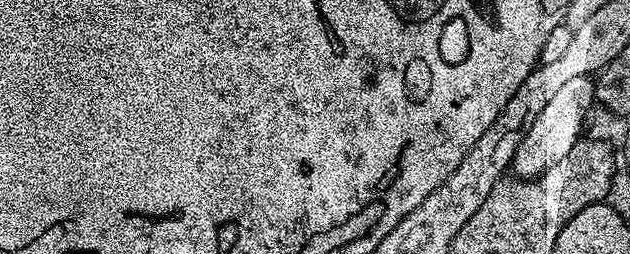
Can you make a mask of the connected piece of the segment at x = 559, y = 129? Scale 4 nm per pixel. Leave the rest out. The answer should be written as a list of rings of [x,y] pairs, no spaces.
[[[573,76],[564,86],[549,99],[549,104],[533,120],[533,128],[525,132],[525,140],[517,144],[517,152],[513,156],[510,169],[521,178],[538,178],[549,169],[557,160],[573,148],[584,137],[583,125],[587,122],[587,113],[591,106],[596,105],[595,81],[591,76]]]

